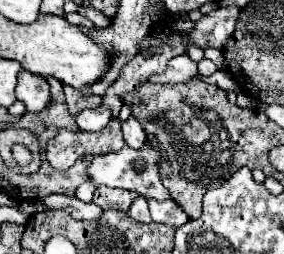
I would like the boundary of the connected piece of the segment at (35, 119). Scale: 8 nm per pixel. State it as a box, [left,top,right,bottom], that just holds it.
[16,80,78,146]

